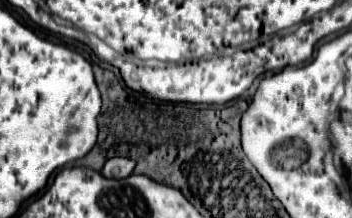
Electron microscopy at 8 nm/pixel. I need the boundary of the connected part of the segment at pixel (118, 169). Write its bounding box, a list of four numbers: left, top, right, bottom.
[101,158,135,178]

